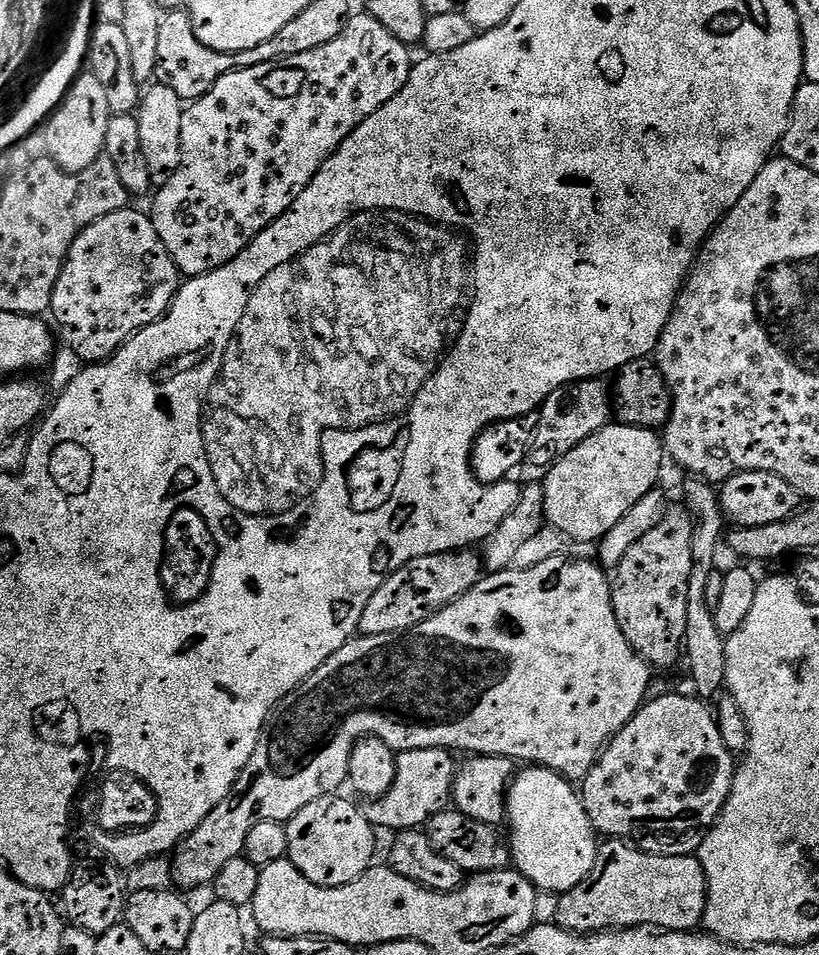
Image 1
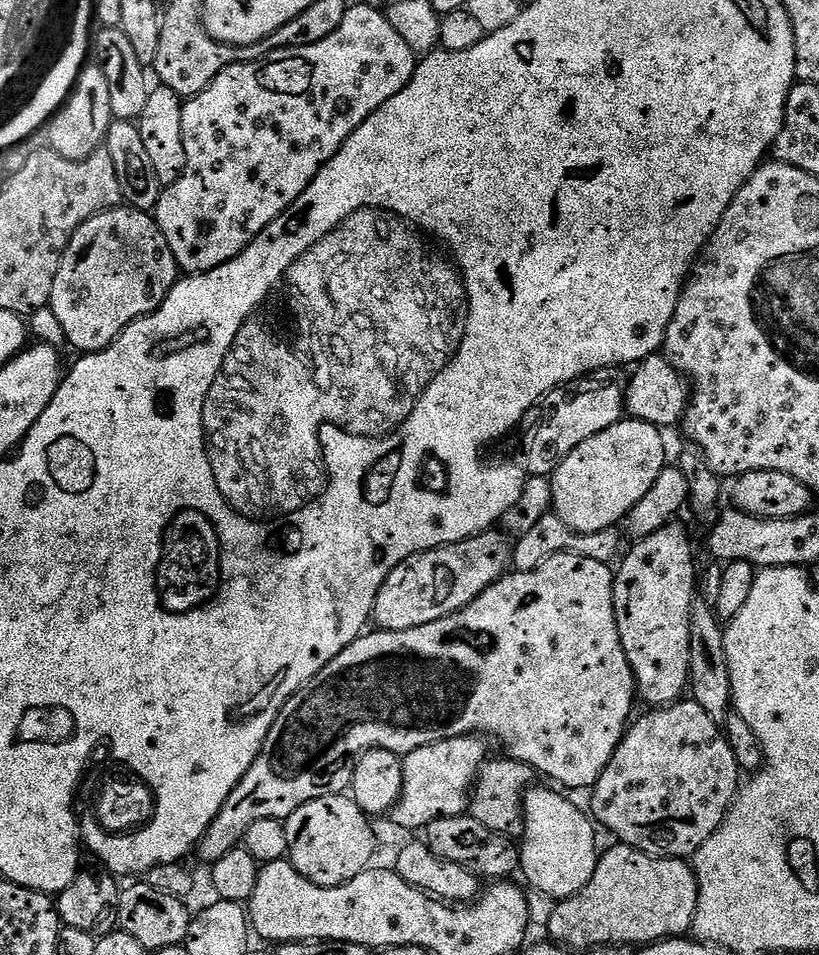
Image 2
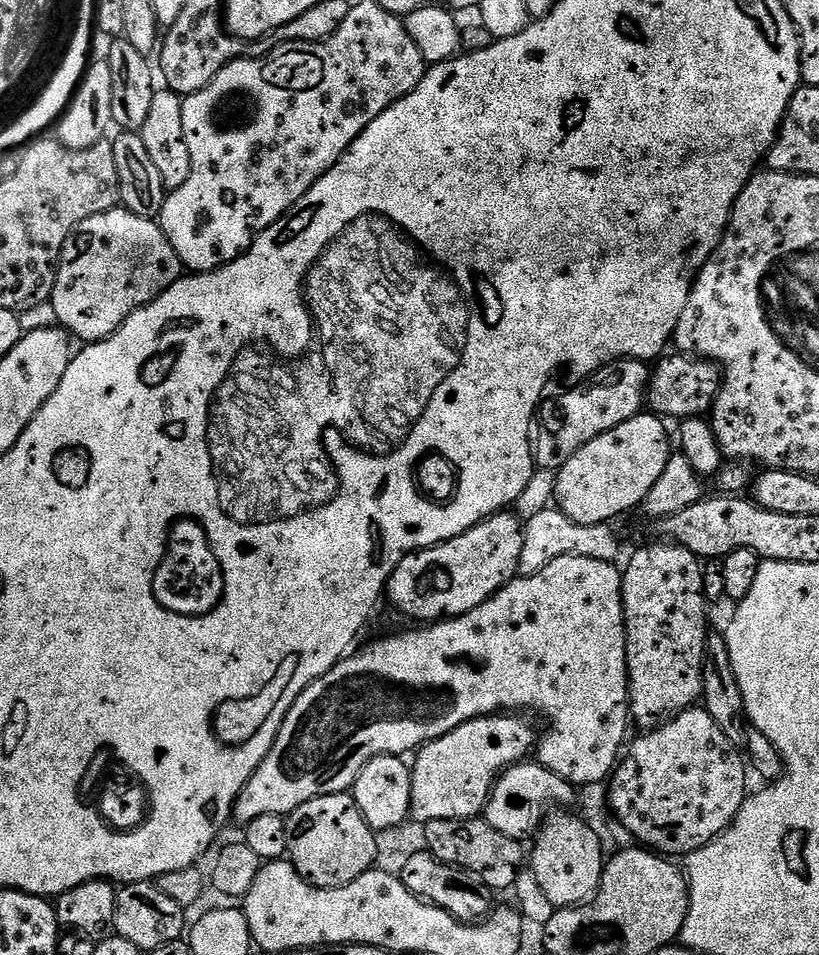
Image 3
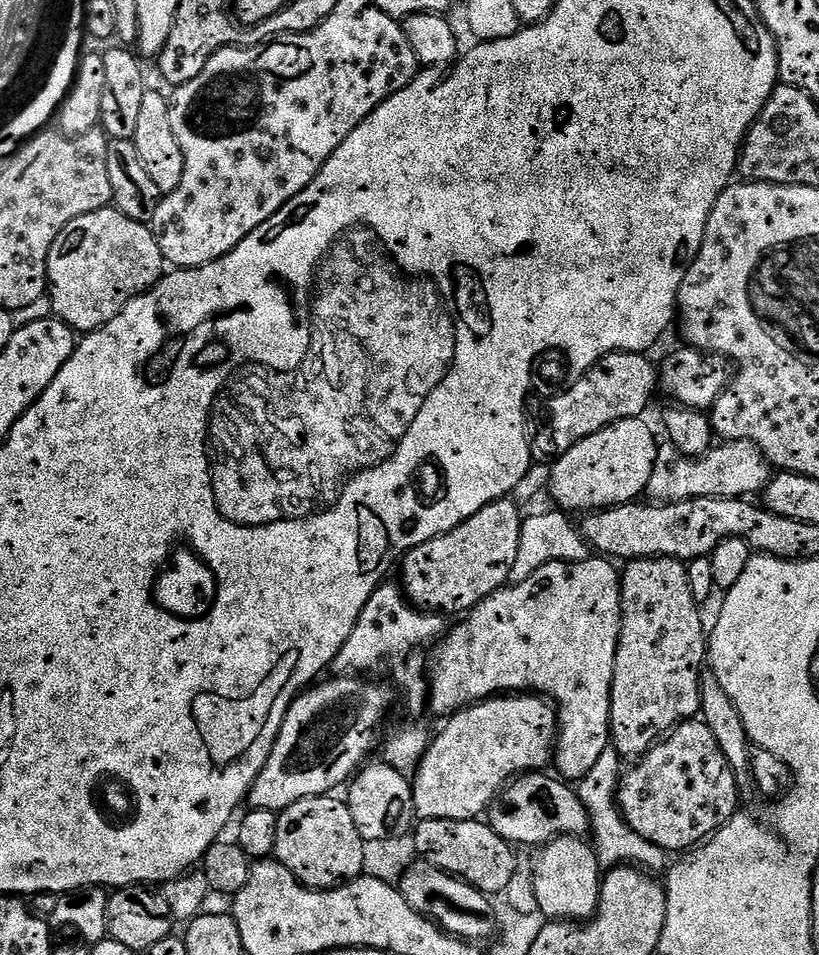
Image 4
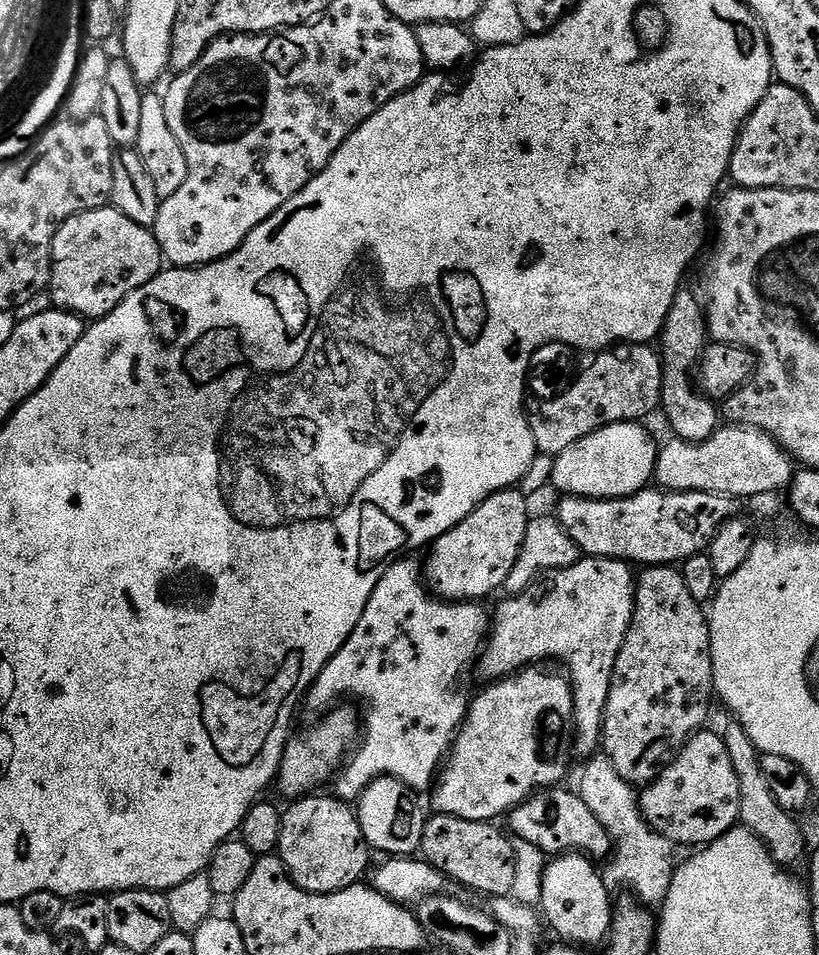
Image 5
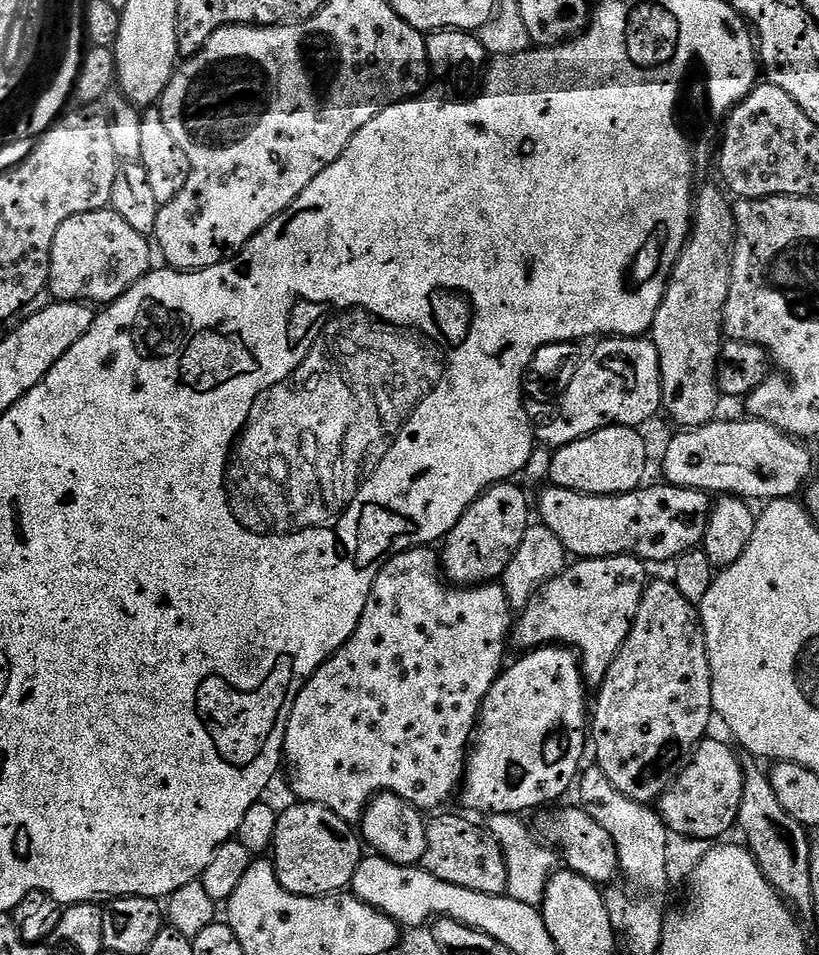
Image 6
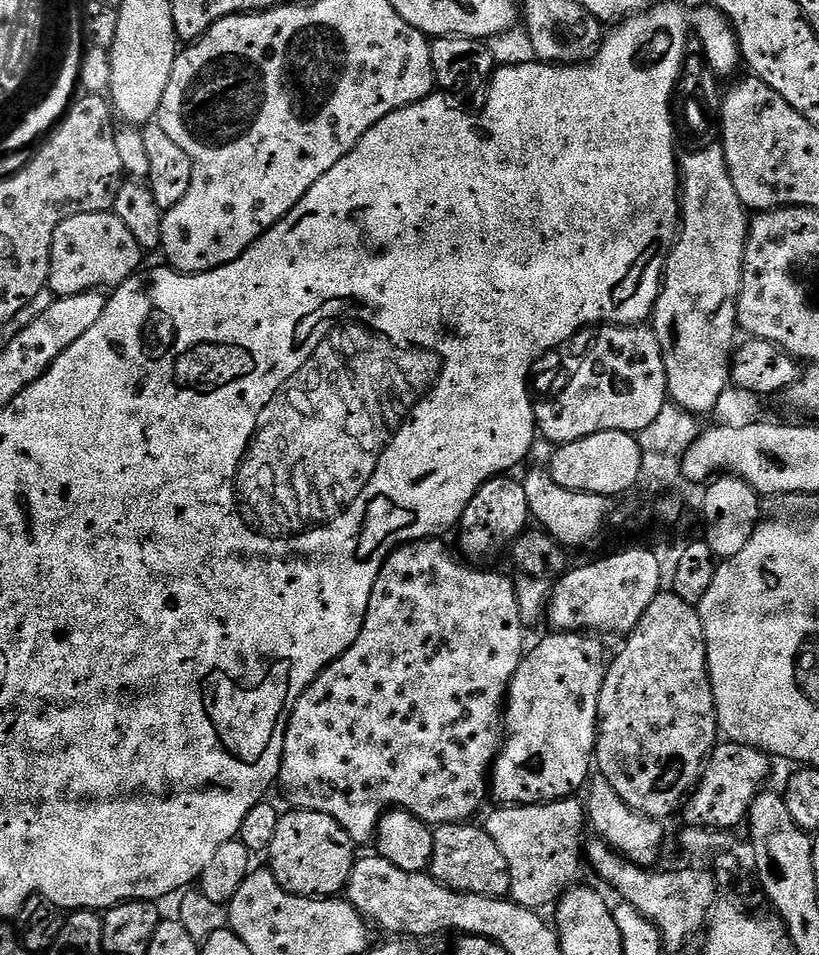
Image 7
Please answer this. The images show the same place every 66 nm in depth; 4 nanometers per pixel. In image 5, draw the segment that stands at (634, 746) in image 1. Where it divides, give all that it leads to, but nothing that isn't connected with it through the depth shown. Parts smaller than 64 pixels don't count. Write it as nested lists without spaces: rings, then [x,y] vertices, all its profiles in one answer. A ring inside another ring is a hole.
[[[708,731],[697,732],[679,749],[678,755],[661,768],[651,784],[643,785],[638,796],[640,813],[648,825],[673,846],[712,844],[737,827],[740,818],[738,774],[734,774],[734,762],[730,762],[723,735],[719,731]]]

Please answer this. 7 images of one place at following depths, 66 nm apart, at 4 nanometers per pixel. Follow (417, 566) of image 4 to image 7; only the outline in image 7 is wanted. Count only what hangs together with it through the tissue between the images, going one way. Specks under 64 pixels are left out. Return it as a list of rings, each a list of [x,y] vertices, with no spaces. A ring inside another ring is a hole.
[[[505,474],[487,480],[467,504],[458,525],[460,548],[466,556],[464,558],[469,563],[482,564],[482,561],[514,544],[517,537],[523,535],[529,527],[530,521],[526,490],[521,479]]]

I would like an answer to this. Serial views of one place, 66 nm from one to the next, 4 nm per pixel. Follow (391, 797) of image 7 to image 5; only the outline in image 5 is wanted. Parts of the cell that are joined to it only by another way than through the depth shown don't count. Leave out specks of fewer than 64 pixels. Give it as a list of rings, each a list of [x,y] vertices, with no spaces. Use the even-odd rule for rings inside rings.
[[[416,558],[392,561],[378,586],[374,586],[374,594],[370,594],[370,602],[366,602],[366,610],[362,610],[362,618],[358,618],[354,634],[350,634],[342,650],[326,662],[306,693],[306,704],[308,700],[309,710],[316,714],[323,714],[347,701],[344,700],[347,696],[364,707],[362,739],[334,777],[335,795],[345,802],[359,801],[366,786],[383,776],[394,777],[416,794],[427,793],[435,785],[438,773],[452,750],[456,733],[468,713],[470,696],[456,692],[456,687],[471,668],[473,671],[490,635],[490,612],[483,608],[483,603],[449,603],[437,599],[425,585],[421,561],[412,559]]]

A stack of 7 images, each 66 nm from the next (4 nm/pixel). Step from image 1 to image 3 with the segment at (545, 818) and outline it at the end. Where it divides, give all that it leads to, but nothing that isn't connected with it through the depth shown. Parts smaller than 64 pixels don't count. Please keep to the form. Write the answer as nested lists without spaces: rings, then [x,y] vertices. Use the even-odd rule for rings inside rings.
[[[562,810],[557,812],[560,812],[557,816],[552,816],[549,820],[547,817],[546,823],[535,833],[536,845],[530,848],[530,875],[538,882],[538,886],[542,886],[542,894],[556,908],[571,908],[591,901],[595,896],[600,876],[604,873],[606,853],[600,847],[600,839],[594,834],[587,820],[579,815],[566,816]]]

